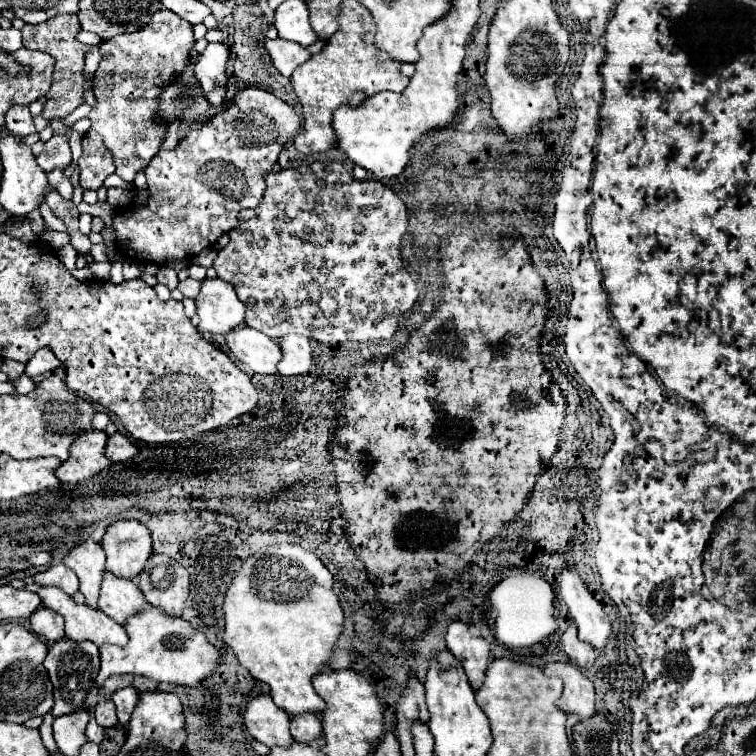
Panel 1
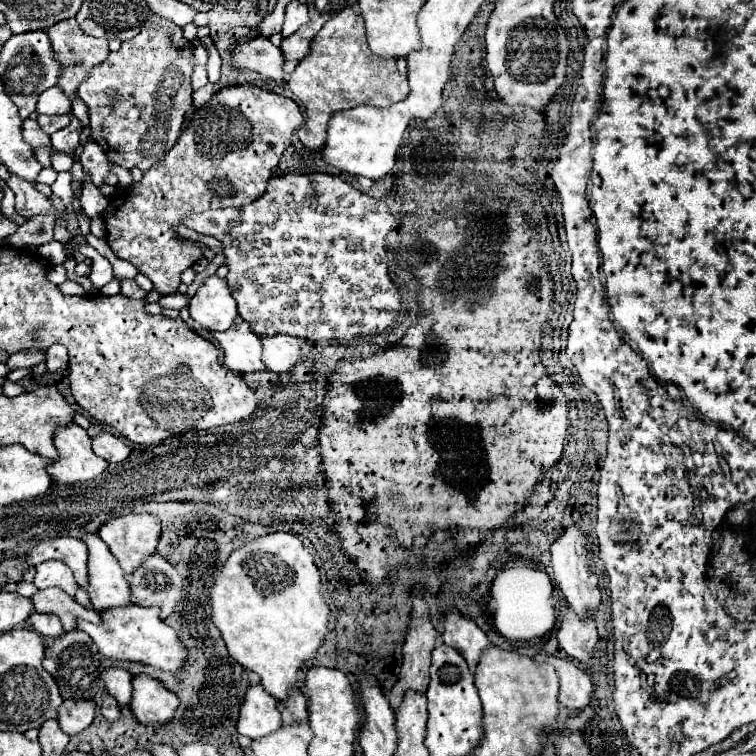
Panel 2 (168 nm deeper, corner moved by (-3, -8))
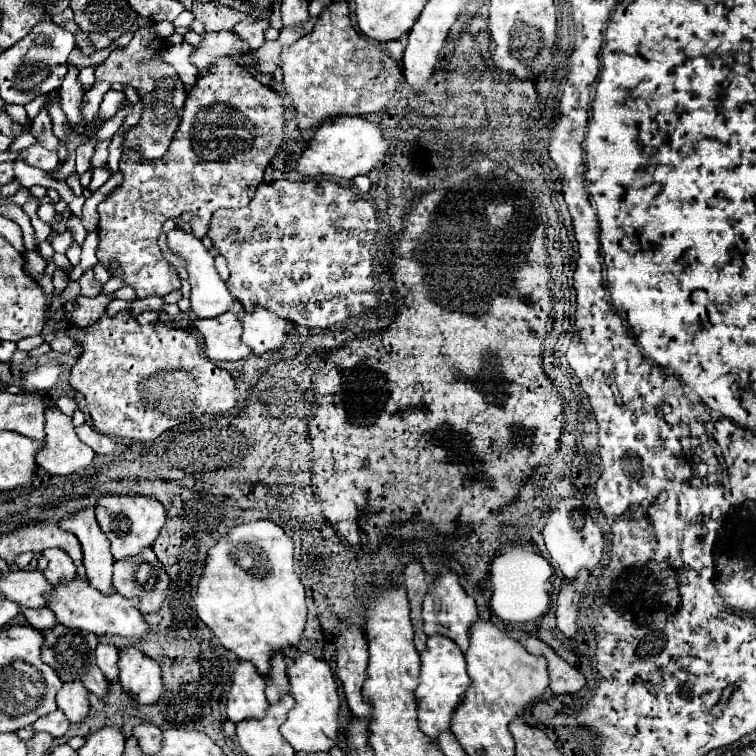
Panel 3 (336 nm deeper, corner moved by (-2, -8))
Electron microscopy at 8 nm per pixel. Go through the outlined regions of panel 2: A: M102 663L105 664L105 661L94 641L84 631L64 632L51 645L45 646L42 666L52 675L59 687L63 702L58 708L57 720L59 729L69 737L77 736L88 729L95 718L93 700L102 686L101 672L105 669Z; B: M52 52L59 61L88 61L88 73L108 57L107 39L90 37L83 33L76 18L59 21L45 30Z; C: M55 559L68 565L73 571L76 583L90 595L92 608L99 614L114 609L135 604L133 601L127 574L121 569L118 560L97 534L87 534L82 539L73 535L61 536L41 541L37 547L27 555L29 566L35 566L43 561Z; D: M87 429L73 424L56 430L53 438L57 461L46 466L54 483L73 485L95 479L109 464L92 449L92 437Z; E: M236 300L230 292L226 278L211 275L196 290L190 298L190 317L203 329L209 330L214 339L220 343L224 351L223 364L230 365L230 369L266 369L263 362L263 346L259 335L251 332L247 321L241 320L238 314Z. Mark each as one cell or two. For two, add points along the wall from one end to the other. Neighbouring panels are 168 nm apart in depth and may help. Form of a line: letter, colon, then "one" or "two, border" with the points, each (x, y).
A: two, border (63, 700), (78, 700), (92, 700)
B: one
C: two, border (83, 539), (87, 547), (87, 591)
D: one
E: two, border (239, 319), (224, 330), (212, 332)

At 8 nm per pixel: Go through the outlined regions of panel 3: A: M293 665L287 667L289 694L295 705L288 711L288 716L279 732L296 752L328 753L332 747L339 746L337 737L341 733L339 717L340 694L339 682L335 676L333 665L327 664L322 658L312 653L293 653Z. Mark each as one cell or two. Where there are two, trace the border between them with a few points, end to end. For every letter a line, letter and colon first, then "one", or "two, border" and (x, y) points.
A: one

